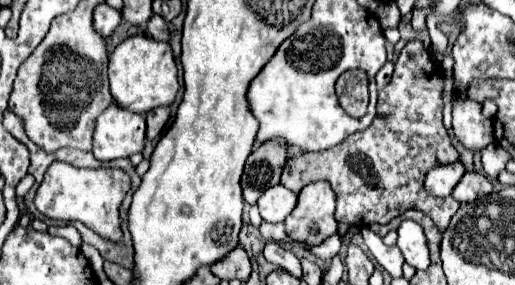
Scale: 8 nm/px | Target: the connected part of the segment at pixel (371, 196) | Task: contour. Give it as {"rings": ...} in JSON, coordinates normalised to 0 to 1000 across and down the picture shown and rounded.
{"rings":[[[792,147],[784,175],[777,182],[777,204],[765,232],[765,267],[750,309],[738,316],[734,344],[734,400],[726,428],[703,463],[703,470],[683,470],[668,505],[656,505],[633,533],[590,533],[575,554],[563,554],[555,568],[551,611],[544,646],[563,660],[571,681],[579,681],[594,646],[633,632],[641,639],[649,681],[652,681],[652,772],[668,779],[676,793],[695,793],[695,786],[753,786],[761,765],[777,758],[784,737],[816,737],[831,751],[847,800],[862,814],[870,793],[874,765],[882,744],[893,730],[893,709],[885,709],[878,688],[852,695],[831,688],[823,674],[823,618],[835,589],[843,589],[850,568],[870,561],[883,568],[889,554],[885,519],[874,498],[874,477],[858,435],[858,239],[835,204],[831,175],[823,175],[819,147]]]}

